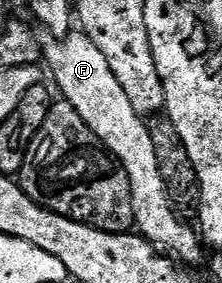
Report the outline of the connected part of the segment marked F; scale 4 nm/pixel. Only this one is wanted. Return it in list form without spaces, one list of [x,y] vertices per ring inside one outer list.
[[[82,31],[70,32],[68,37],[52,38],[44,48],[44,60],[52,66],[53,77],[61,91],[60,96],[68,101],[75,111],[91,127],[91,131],[105,148],[120,161],[131,179],[131,203],[136,232],[157,246],[162,254],[185,267],[197,267],[201,261],[203,241],[198,230],[181,221],[182,214],[175,208],[169,188],[165,184],[161,165],[156,159],[156,147],[152,143],[150,126],[146,118],[137,113],[120,86],[119,79],[111,69],[106,56]]]

